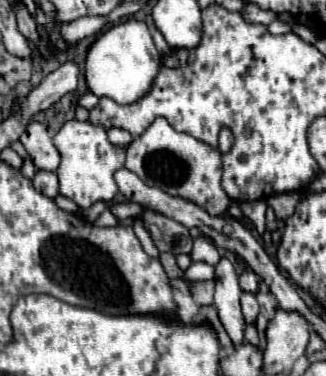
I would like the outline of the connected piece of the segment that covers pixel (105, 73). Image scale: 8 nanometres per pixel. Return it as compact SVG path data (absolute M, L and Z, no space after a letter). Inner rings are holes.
M130 18L128 22L116 24L108 32L100 34L98 40L92 44L86 58L86 82L90 92L100 98L106 96L118 104L132 104L150 90L160 70L160 62L162 56L152 42L148 26Z

